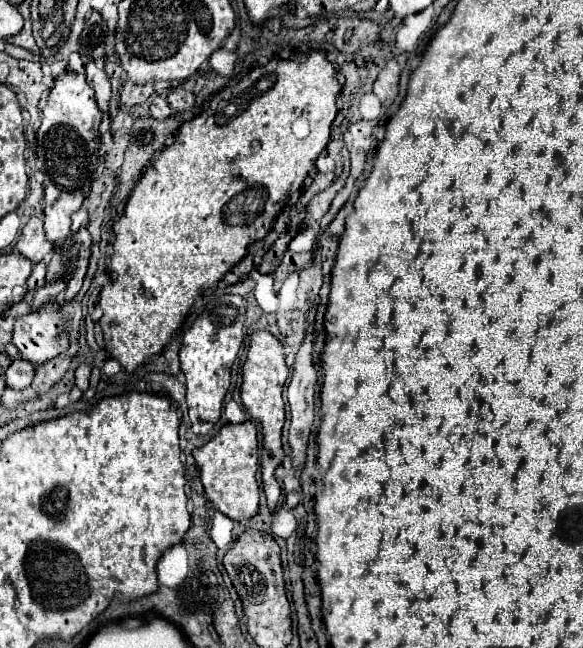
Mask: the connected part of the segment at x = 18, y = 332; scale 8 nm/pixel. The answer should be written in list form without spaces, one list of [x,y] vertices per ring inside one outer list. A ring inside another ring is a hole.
[[[59,307],[33,311],[15,321],[13,343],[17,345],[21,357],[33,365],[41,365],[55,355],[69,349],[69,333],[65,327],[65,317]]]

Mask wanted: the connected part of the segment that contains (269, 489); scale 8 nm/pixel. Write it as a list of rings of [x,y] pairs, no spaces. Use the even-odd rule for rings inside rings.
[[[253,331],[251,333],[251,347],[247,359],[243,363],[243,385],[241,385],[241,399],[247,413],[257,419],[263,427],[263,453],[261,453],[261,473],[263,473],[263,491],[267,497],[267,505],[274,510],[282,496],[279,483],[276,481],[275,469],[283,461],[283,447],[281,447],[281,429],[285,423],[285,405],[283,405],[283,387],[289,377],[289,367],[285,365],[283,345],[275,335],[269,331]]]

